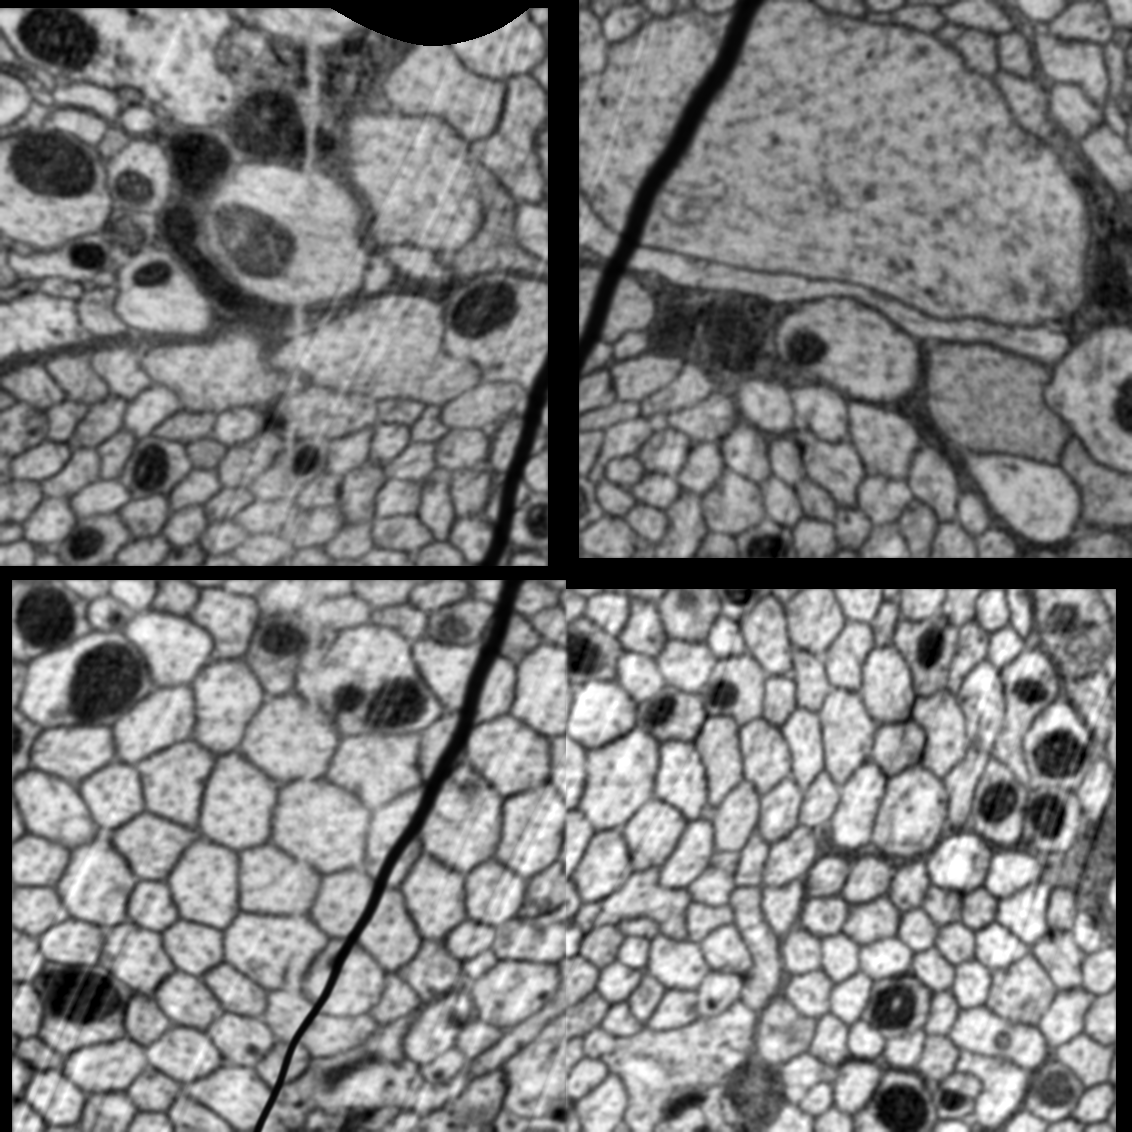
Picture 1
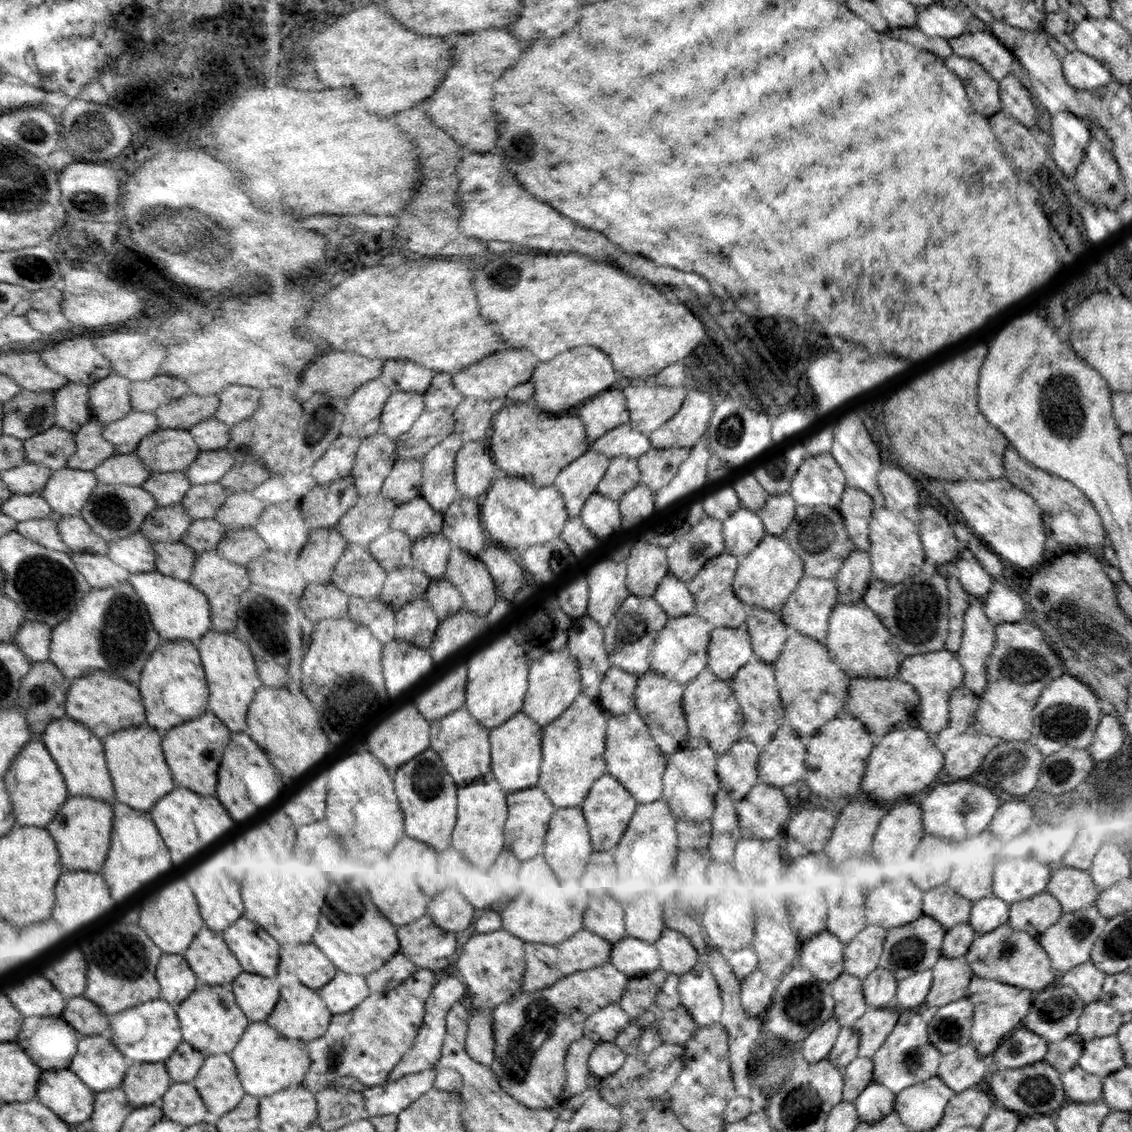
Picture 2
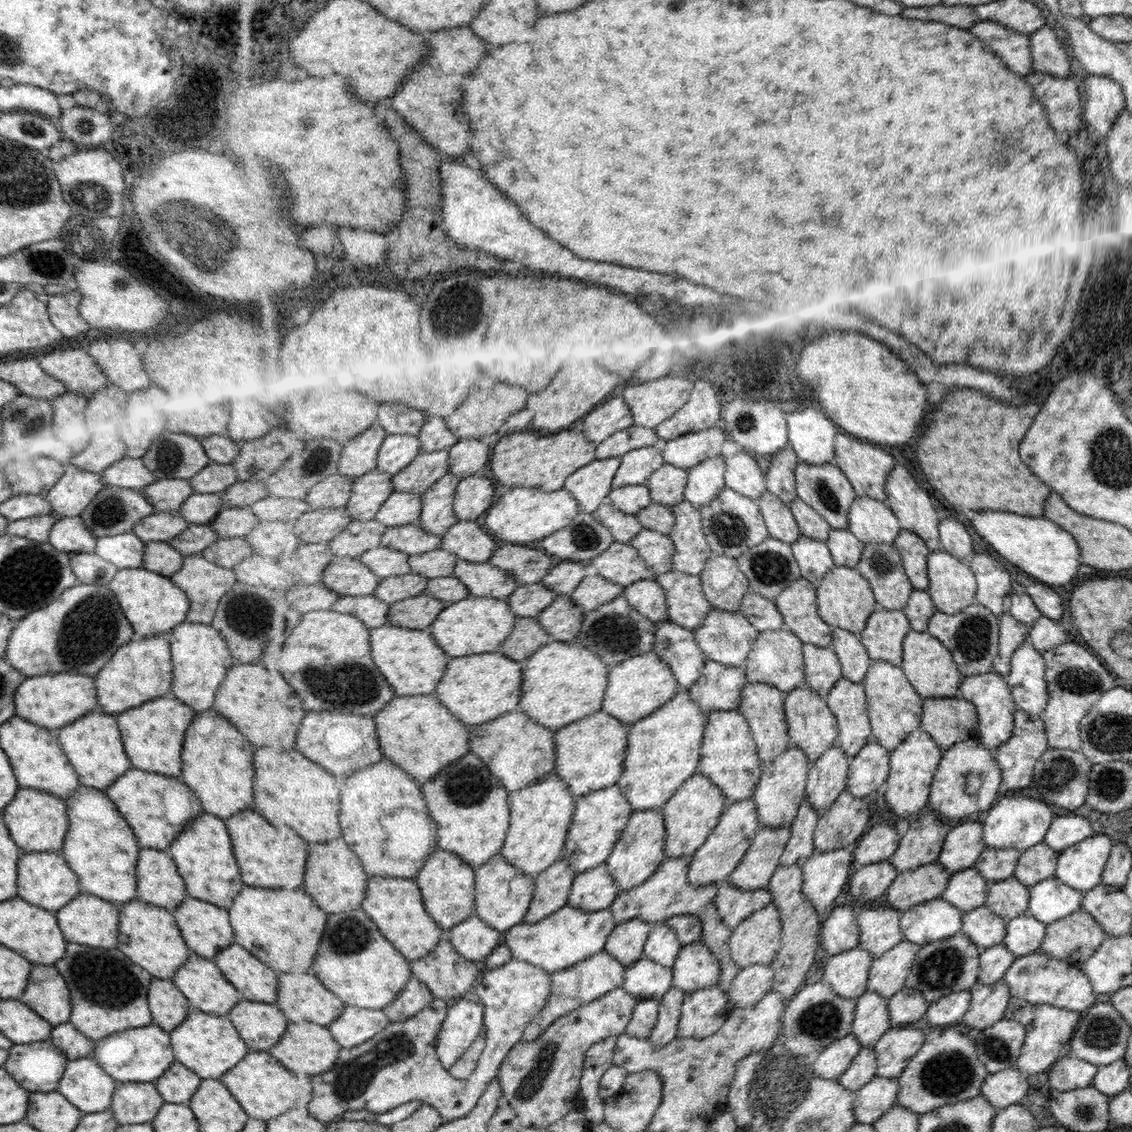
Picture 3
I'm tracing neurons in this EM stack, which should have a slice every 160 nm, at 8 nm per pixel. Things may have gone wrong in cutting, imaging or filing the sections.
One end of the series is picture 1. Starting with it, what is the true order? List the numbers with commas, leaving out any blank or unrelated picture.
1, 3, 2

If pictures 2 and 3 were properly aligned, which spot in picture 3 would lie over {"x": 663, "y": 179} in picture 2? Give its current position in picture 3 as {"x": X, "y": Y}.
{"x": 620, "y": 183}

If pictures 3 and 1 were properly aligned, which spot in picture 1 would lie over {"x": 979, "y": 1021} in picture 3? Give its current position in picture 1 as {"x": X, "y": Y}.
{"x": 934, "y": 1062}

